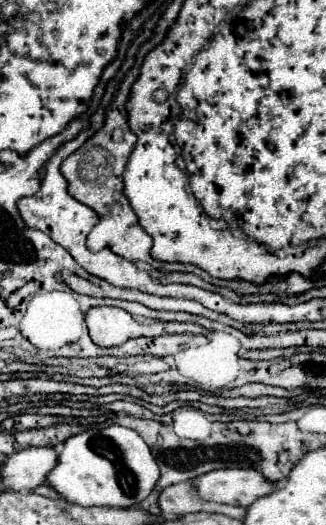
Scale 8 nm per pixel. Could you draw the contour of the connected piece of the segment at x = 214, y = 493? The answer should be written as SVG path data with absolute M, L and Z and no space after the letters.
M224 468L190 480L196 488L196 498L212 500L220 504L248 506L256 498L272 492L274 484L252 468Z

